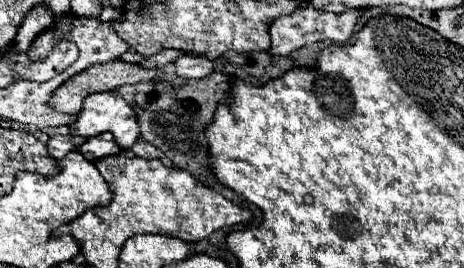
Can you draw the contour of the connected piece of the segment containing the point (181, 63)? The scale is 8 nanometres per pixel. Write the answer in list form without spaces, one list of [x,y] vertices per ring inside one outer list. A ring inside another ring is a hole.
[[[181,55],[173,61],[175,65],[175,73],[183,79],[199,79],[199,77],[207,77],[215,63],[207,61],[203,57],[191,57],[191,55]]]

